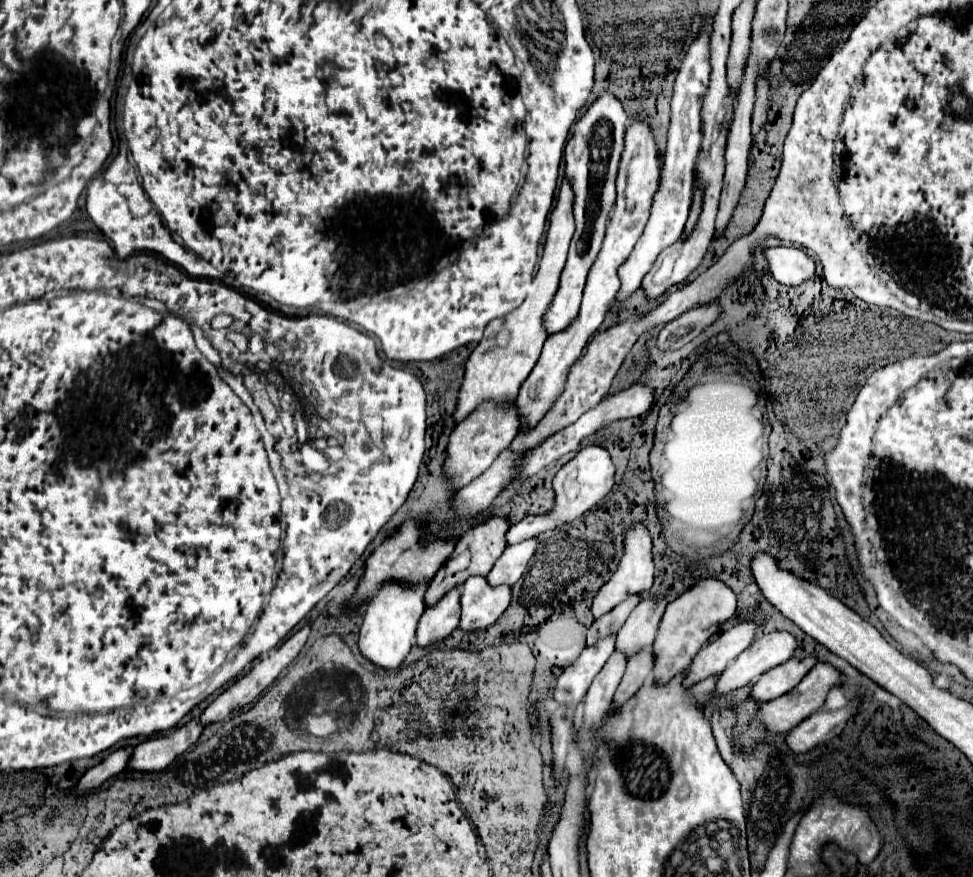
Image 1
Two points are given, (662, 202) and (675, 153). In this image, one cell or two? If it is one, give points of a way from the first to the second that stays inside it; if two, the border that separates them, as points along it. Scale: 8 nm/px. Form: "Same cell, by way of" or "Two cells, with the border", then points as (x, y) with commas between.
Same cell, by way of (669, 177)

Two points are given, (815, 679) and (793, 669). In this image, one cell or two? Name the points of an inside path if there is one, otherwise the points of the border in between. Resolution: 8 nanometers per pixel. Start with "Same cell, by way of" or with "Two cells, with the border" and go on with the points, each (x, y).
Two cells, with the border (763, 702), (772, 701), (777, 697), (782, 697), (785, 693), (789, 693), (791, 689), (794, 689), (801, 683), (803, 677), (819, 661)

